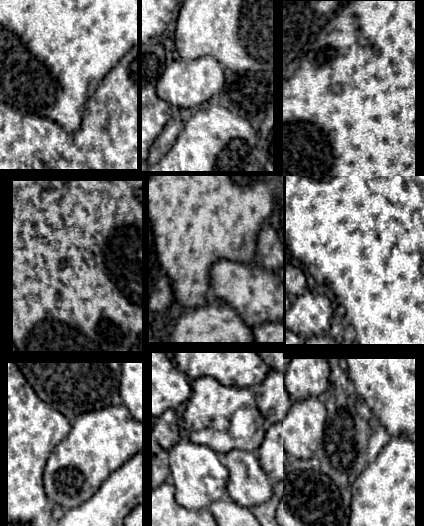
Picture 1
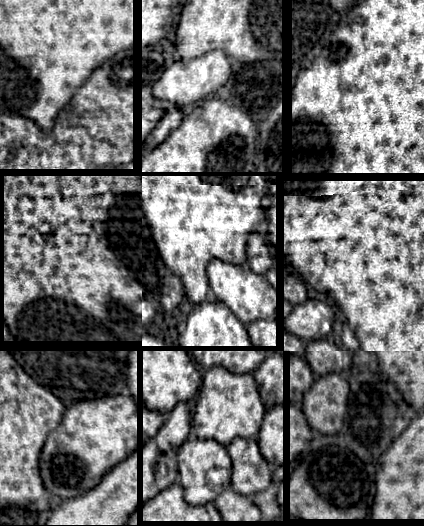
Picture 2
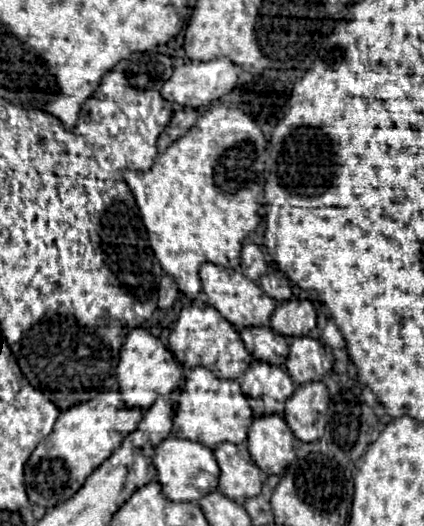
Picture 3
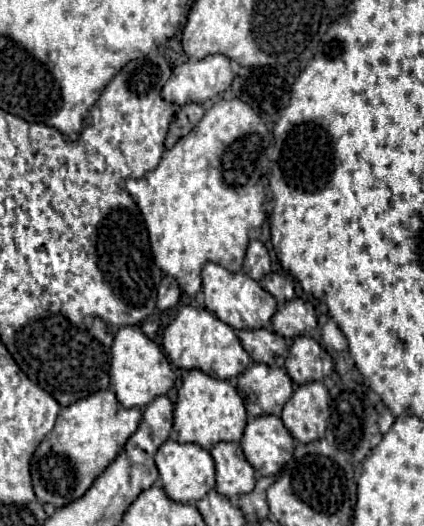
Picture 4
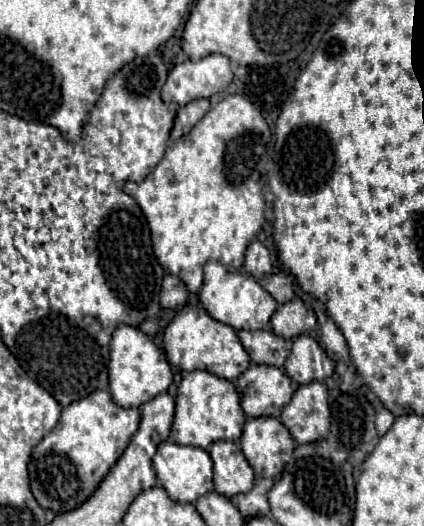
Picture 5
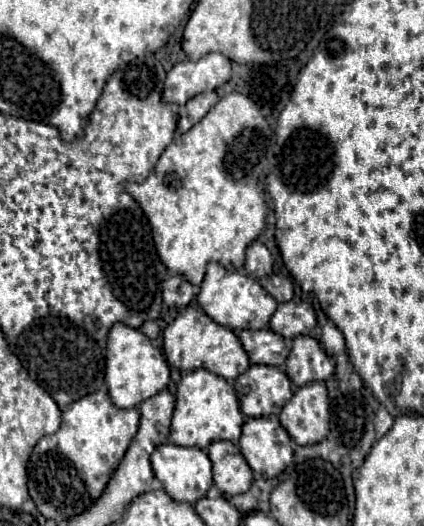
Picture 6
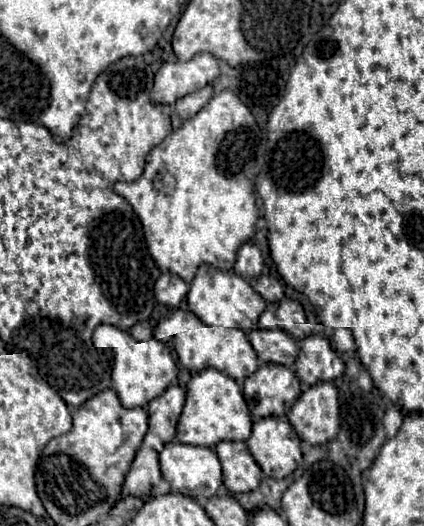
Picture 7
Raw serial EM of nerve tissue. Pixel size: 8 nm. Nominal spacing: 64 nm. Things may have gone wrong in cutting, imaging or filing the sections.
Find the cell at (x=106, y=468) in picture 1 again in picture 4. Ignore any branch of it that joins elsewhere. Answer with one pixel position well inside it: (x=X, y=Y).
(x=87, y=436)

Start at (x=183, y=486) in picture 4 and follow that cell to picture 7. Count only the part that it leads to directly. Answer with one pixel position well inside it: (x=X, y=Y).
(x=195, y=471)

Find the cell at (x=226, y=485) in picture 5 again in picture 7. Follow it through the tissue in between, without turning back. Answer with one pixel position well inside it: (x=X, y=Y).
(x=241, y=474)

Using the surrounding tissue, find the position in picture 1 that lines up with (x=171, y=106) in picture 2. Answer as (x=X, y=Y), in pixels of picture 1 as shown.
(x=174, y=106)

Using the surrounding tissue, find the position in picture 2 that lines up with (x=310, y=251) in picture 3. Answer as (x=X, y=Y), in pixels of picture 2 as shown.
(x=321, y=252)

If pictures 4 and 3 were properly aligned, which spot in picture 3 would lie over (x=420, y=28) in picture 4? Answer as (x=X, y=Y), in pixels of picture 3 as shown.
(x=419, y=33)

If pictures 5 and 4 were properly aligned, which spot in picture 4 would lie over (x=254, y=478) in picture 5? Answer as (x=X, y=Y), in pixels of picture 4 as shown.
(x=254, y=478)

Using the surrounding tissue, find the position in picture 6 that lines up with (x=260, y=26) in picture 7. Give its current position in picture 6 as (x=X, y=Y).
(x=270, y=25)

